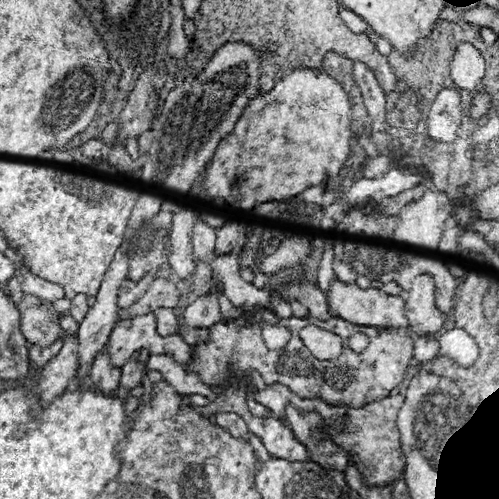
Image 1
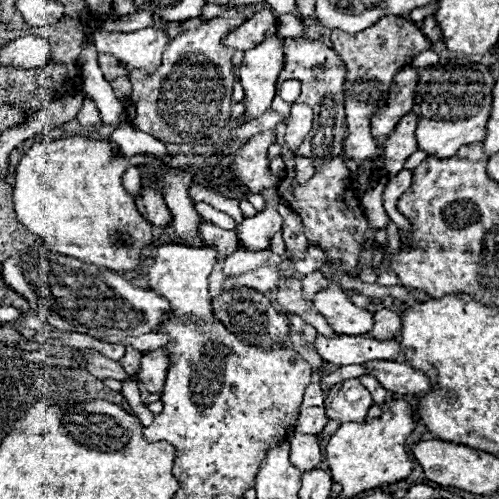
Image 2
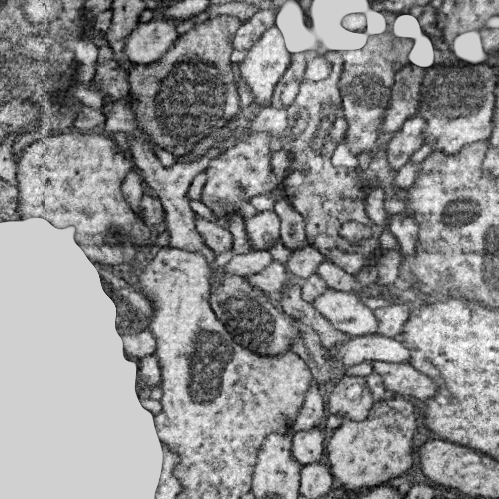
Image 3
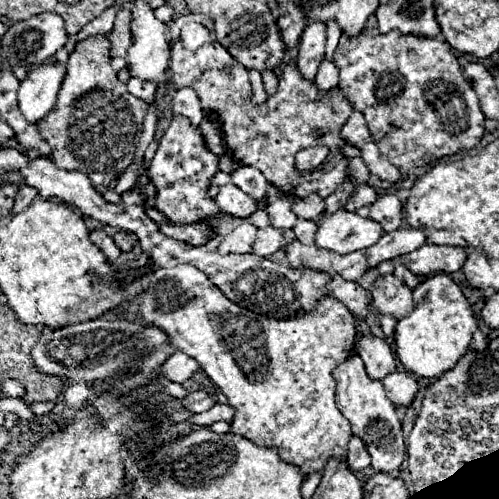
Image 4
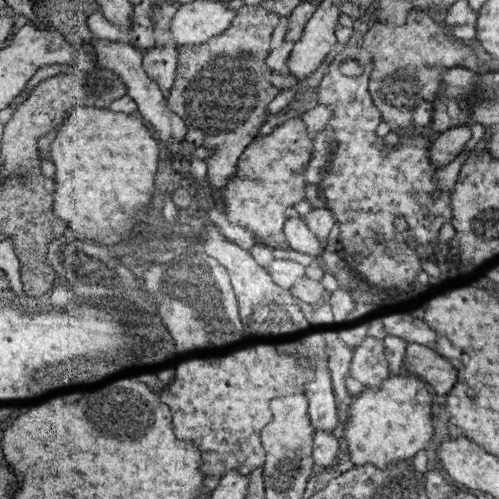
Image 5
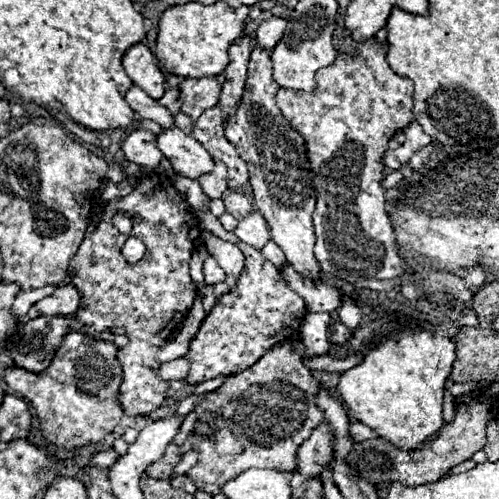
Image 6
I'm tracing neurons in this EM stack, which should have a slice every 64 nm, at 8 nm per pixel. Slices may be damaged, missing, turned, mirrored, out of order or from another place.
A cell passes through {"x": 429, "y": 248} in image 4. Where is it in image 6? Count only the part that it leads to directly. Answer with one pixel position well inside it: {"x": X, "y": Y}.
{"x": 141, "y": 67}

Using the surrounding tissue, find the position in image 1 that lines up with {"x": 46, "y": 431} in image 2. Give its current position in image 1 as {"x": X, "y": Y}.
{"x": 73, "y": 54}

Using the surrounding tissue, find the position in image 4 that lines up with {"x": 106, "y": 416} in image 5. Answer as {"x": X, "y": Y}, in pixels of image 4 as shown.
{"x": 198, "y": 478}

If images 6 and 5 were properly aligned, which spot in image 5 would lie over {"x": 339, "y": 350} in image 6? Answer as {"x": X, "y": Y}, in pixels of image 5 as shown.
{"x": 171, "y": 179}

